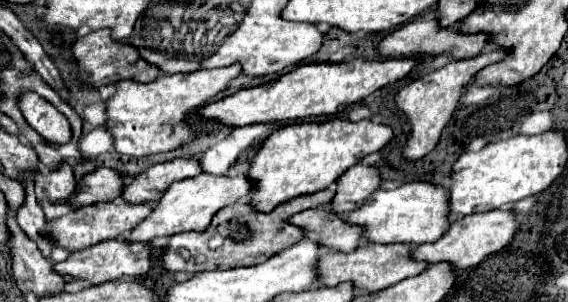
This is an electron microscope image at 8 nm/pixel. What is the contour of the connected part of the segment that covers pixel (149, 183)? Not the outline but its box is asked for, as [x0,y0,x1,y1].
[122,157,202,203]

